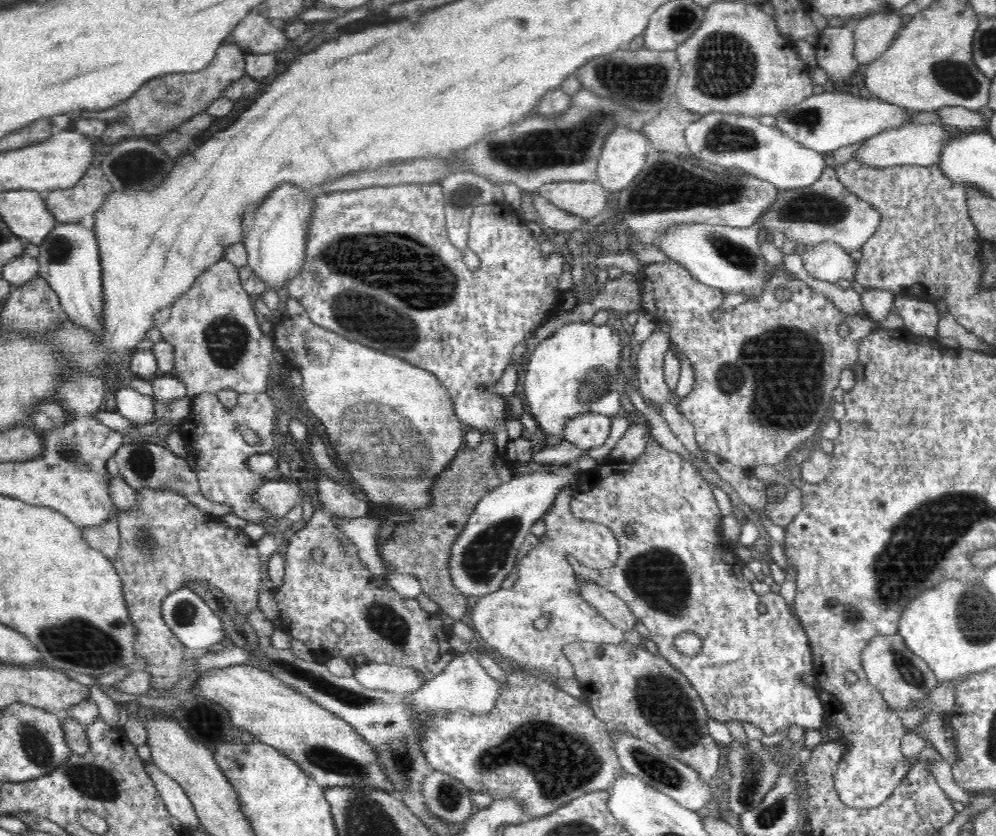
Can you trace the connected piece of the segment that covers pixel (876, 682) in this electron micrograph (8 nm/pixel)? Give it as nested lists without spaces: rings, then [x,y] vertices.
[[[898,632],[892,635],[874,635],[861,650],[861,663],[867,680],[883,696],[887,704],[901,711],[927,699],[933,688],[940,683],[922,657],[914,654]]]

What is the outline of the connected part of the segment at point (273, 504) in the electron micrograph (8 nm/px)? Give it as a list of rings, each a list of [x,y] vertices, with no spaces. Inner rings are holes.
[[[276,476],[272,482],[264,482],[254,494],[252,499],[259,500],[264,508],[276,516],[285,516],[298,502],[302,502],[305,488],[298,482]]]

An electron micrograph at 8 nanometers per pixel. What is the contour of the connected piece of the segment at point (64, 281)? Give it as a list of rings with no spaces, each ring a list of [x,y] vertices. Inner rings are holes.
[[[80,222],[57,223],[39,245],[39,276],[48,281],[59,297],[68,320],[100,336],[104,330],[104,290],[101,288],[100,257],[96,235]]]

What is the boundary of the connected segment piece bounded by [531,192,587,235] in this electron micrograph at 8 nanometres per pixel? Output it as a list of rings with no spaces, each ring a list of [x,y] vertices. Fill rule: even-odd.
[[[531,193],[532,204],[538,212],[540,222],[556,230],[556,232],[563,233],[565,235],[572,235],[575,231],[579,231],[586,219],[576,216],[564,209],[559,209],[556,205],[552,204],[548,199],[540,196],[539,193]]]

